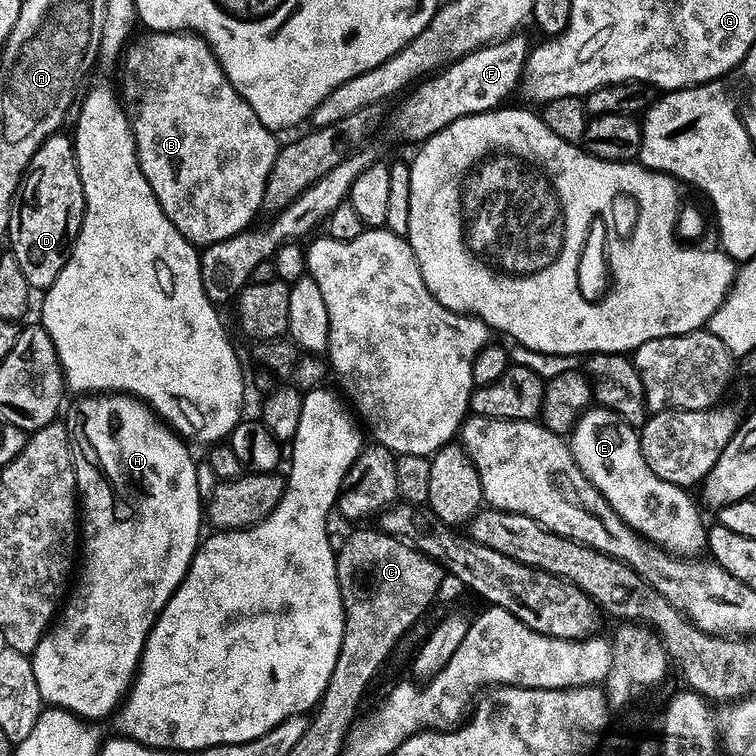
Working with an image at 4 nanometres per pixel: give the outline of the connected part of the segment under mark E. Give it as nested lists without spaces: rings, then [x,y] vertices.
[[[601,406],[588,409],[581,416],[568,441],[572,457],[578,462],[582,474],[586,474],[586,478],[600,491],[602,498],[606,498],[606,502],[614,506],[618,518],[622,518],[622,522],[626,522],[640,537],[681,558],[699,557],[699,552],[703,553],[707,549],[708,528],[700,517],[701,505],[695,500],[696,505],[687,496],[689,493],[685,489],[658,478],[658,474],[650,470],[646,454],[642,452],[639,431],[626,423],[617,413]]]

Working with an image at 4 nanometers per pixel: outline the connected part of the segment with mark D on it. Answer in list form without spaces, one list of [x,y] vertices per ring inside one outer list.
[[[57,134],[34,154],[24,177],[18,215],[8,227],[11,255],[18,258],[18,266],[22,266],[22,274],[26,274],[26,282],[33,290],[47,290],[58,282],[58,274],[68,264],[83,225],[84,187],[76,150],[69,137],[67,140],[64,134]]]

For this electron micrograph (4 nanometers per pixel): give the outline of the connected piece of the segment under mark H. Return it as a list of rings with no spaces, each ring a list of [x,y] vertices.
[[[88,394],[77,400],[80,401],[73,406],[72,413],[68,417],[66,416],[66,423],[72,439],[74,462],[76,463],[78,504],[82,509],[82,568],[84,564],[84,573],[81,576],[79,573],[74,591],[67,597],[54,627],[44,637],[38,650],[32,653],[31,660],[34,675],[41,690],[41,698],[45,705],[64,708],[67,712],[79,716],[81,720],[100,722],[96,720],[104,720],[107,716],[108,719],[115,717],[128,693],[132,690],[132,681],[136,679],[136,673],[140,670],[140,659],[144,656],[146,642],[150,638],[162,610],[166,610],[170,598],[182,586],[192,565],[192,560],[196,557],[196,552],[201,546],[200,527],[205,527],[206,524],[206,508],[202,503],[198,486],[198,474],[201,469],[196,465],[195,458],[192,457],[191,450],[193,451],[193,449],[181,437],[177,436],[171,427],[161,420],[143,400],[137,400],[135,396],[127,394]]]

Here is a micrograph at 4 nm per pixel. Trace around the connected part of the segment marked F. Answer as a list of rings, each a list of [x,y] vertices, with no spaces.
[[[517,34],[488,48],[479,48],[421,83],[411,93],[413,96],[397,110],[392,120],[393,130],[415,146],[420,146],[462,118],[505,107],[511,101],[508,99],[521,87],[524,68],[528,65],[530,44],[522,37]]]

